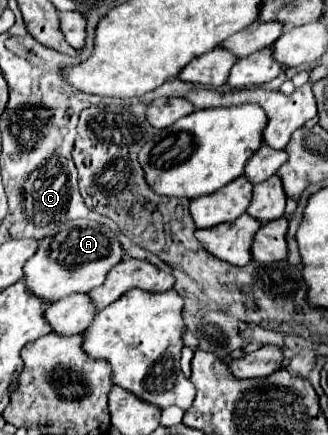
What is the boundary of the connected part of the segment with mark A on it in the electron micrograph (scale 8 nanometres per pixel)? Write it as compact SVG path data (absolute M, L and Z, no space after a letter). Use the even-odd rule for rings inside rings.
M75 219L59 225L57 233L39 241L37 253L25 263L27 291L45 303L55 303L73 293L89 293L105 281L107 271L123 259L123 249L107 225L91 219Z

